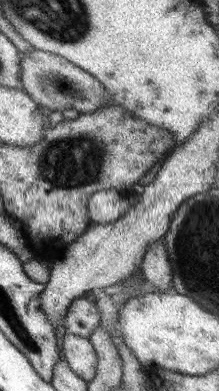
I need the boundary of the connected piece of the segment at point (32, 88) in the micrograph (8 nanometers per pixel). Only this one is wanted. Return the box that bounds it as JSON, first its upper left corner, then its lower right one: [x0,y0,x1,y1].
[18,48,113,114]

